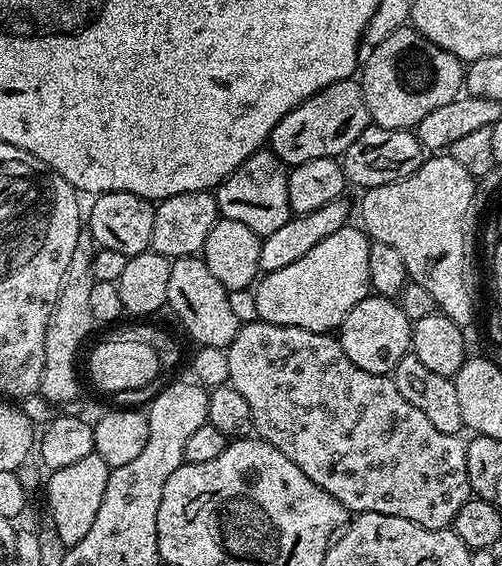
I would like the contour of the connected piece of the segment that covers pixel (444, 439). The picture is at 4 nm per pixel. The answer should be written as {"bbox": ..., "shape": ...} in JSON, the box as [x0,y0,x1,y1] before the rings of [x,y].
{"bbox":[225,319,471,530],"shape":[[[257,319],[251,324],[241,325],[236,338],[232,338],[232,342],[225,349],[228,354],[228,374],[230,375],[228,383],[248,401],[248,410],[252,410],[253,431],[261,439],[276,446],[276,450],[280,450],[280,454],[284,454],[284,458],[292,458],[292,462],[296,462],[296,466],[300,466],[300,470],[304,470],[304,474],[308,474],[308,478],[312,478],[312,482],[316,482],[316,486],[320,486],[320,490],[332,494],[332,498],[336,498],[336,502],[343,504],[347,513],[375,512],[385,516],[404,518],[408,522],[416,522],[428,530],[436,530],[437,528],[450,528],[460,506],[464,506],[464,502],[471,499],[466,444],[458,436],[444,434],[440,430],[436,430],[436,426],[432,426],[432,422],[428,422],[425,414],[416,410],[416,406],[412,406],[412,402],[407,402],[404,394],[400,394],[400,390],[396,390],[394,381],[389,375],[381,376],[372,374],[368,370],[360,370],[360,366],[356,366],[356,362],[352,362],[352,358],[348,358],[348,354],[344,354],[337,335],[313,332],[303,328],[289,328],[279,324],[270,324],[267,320]]]}

